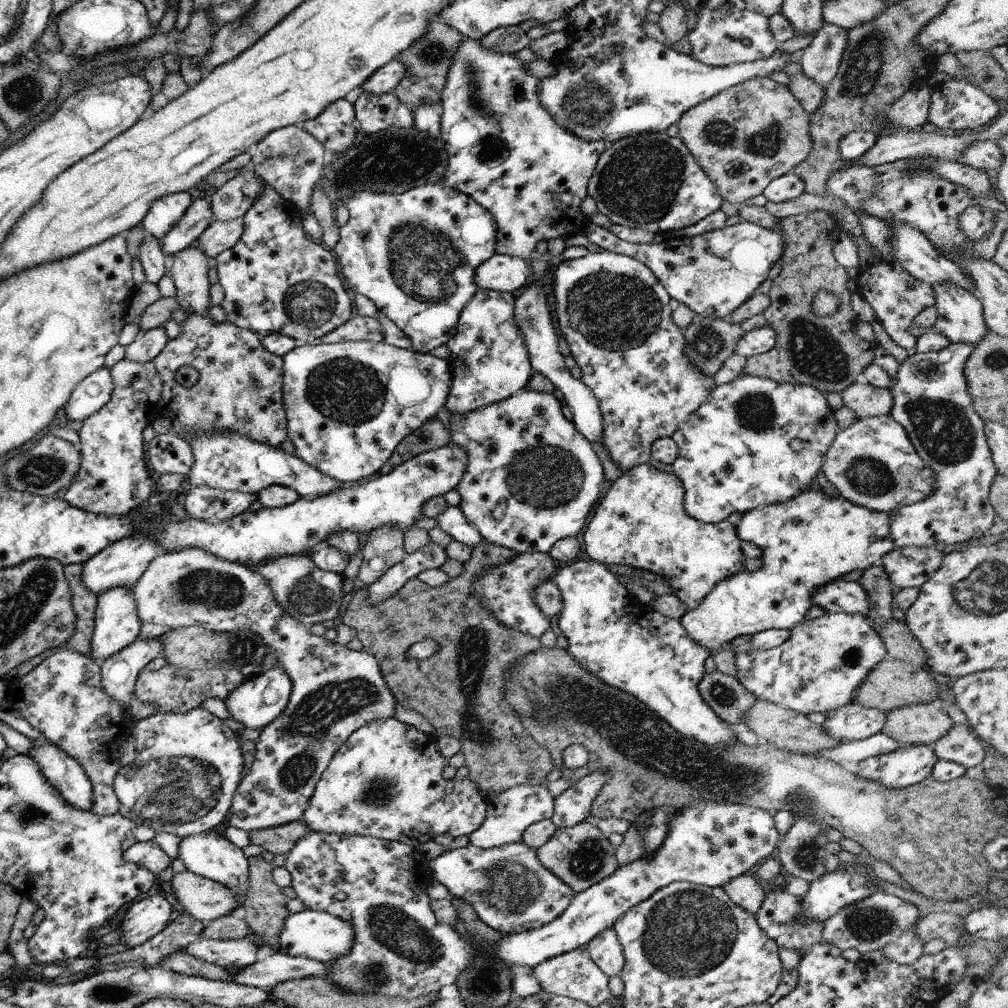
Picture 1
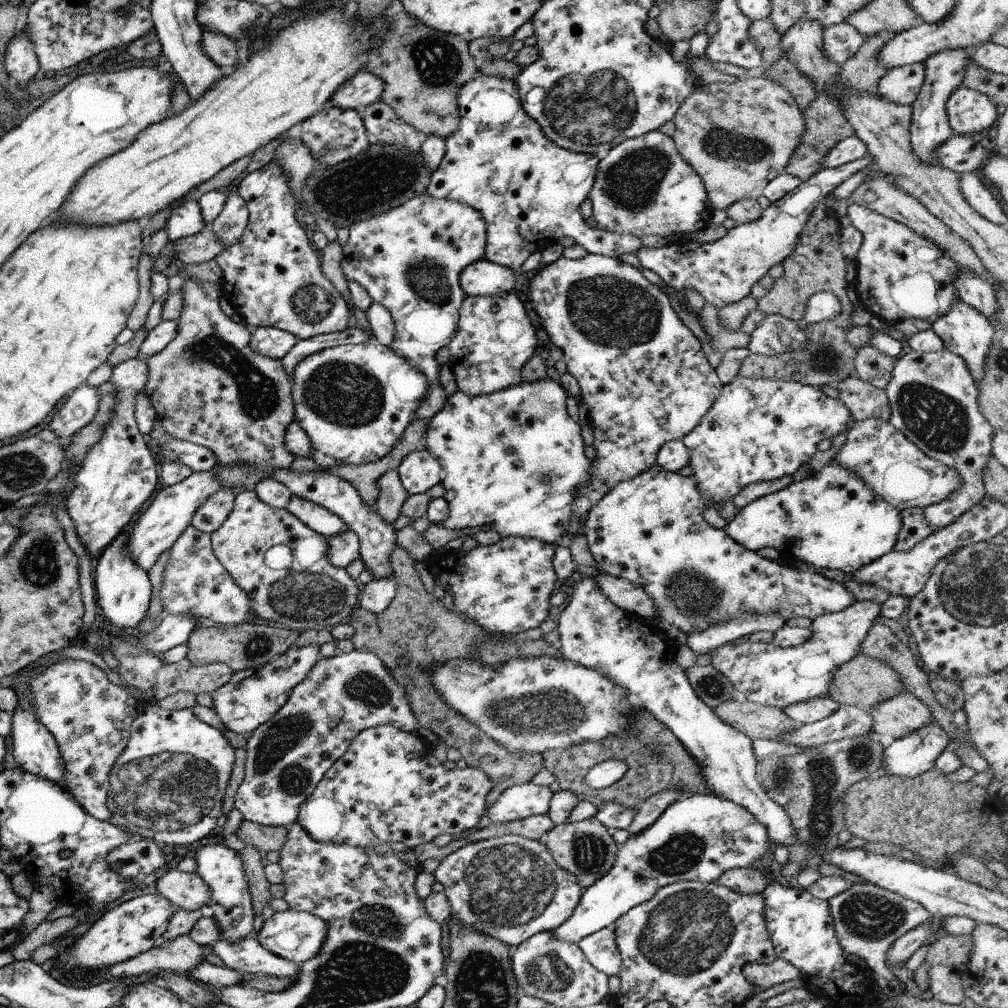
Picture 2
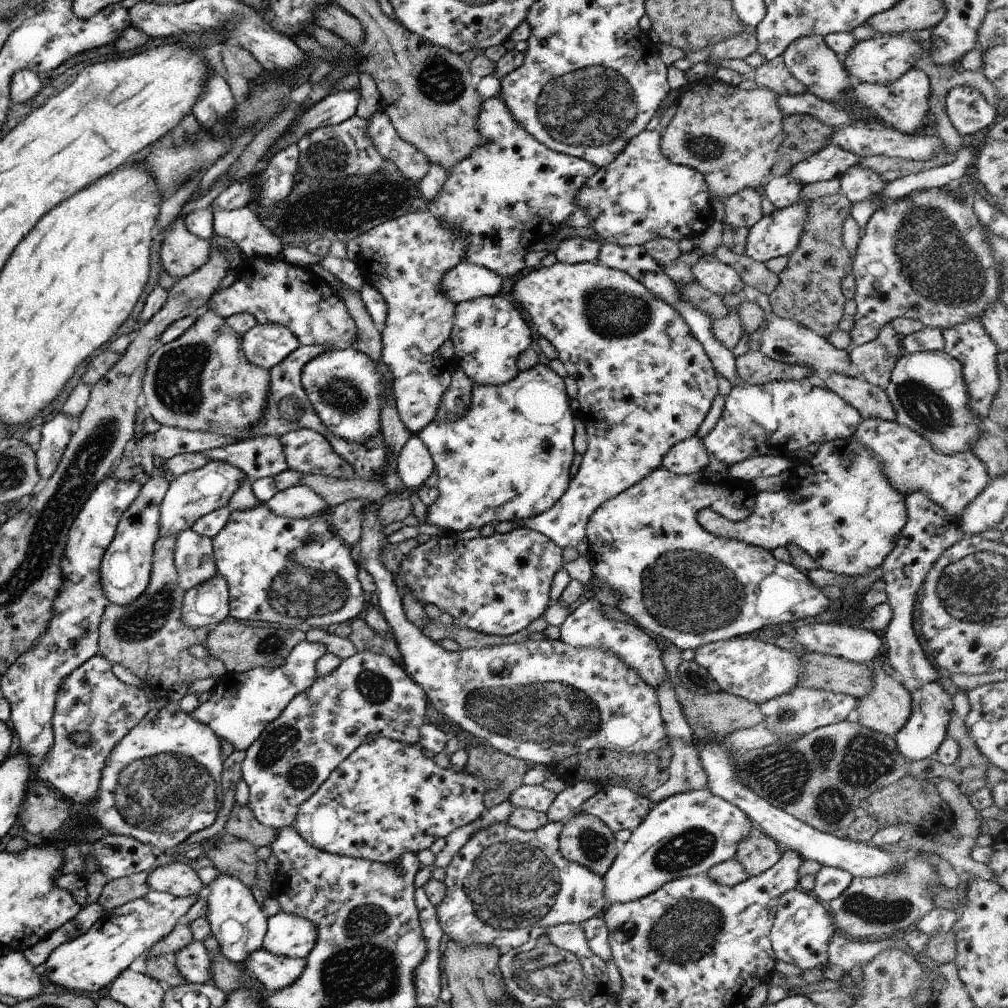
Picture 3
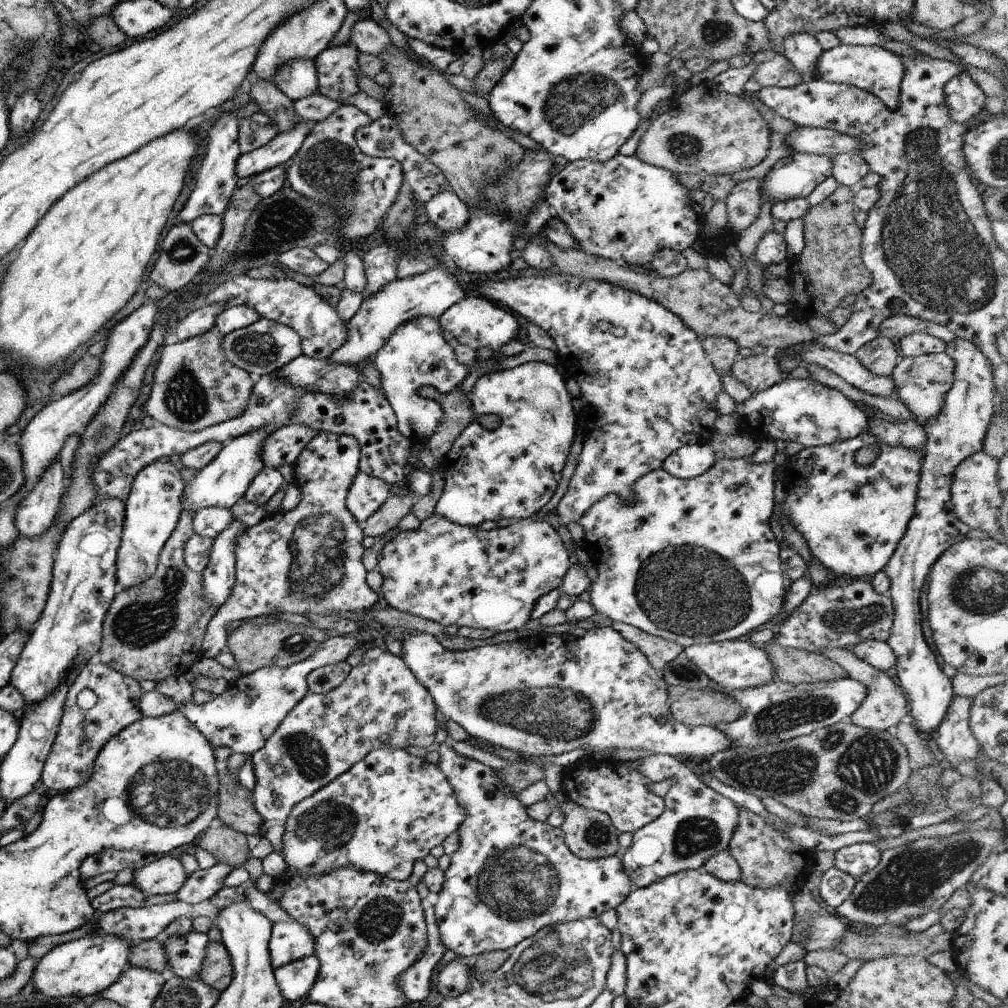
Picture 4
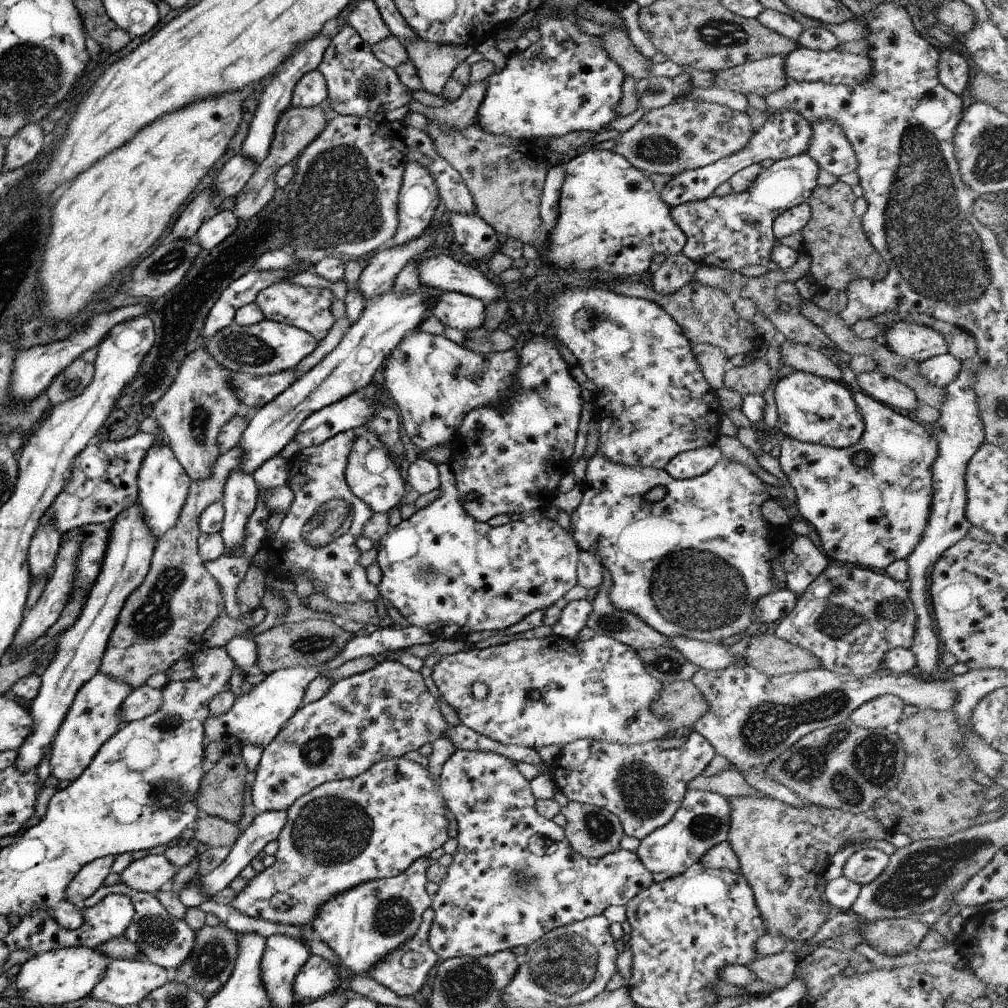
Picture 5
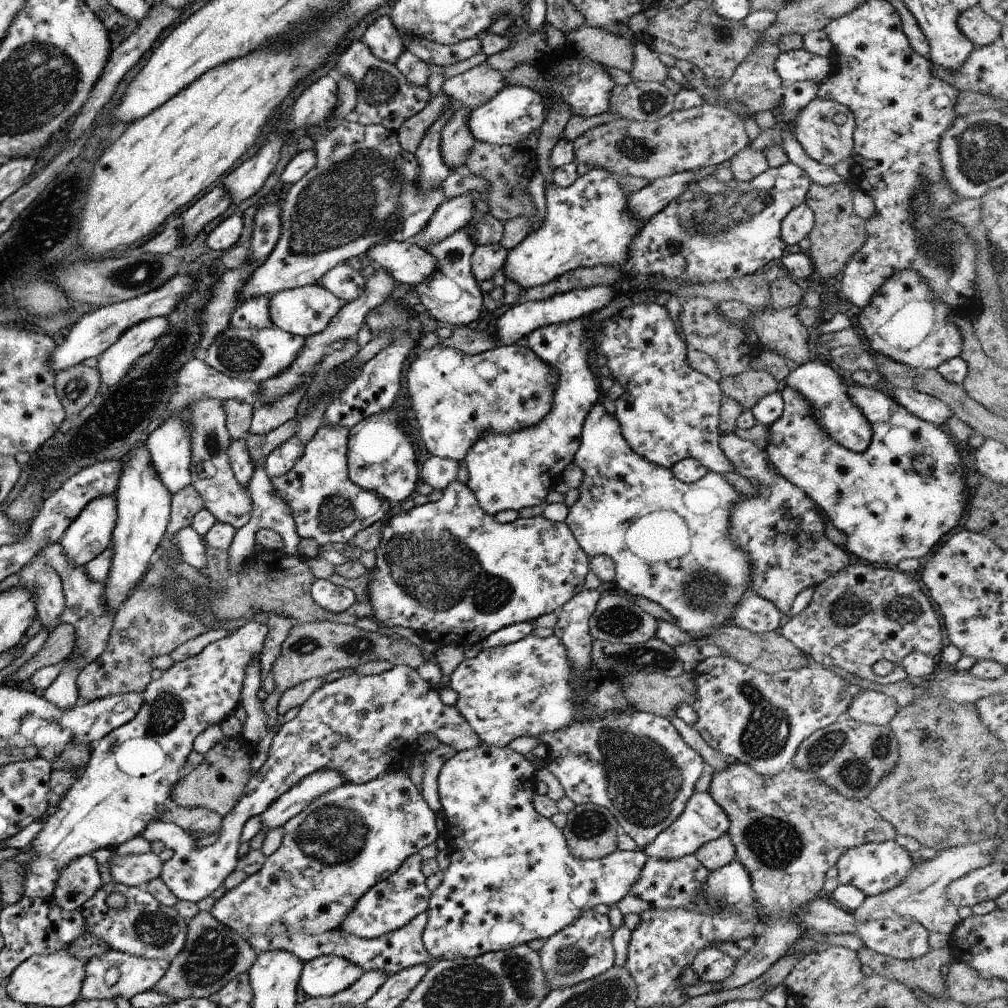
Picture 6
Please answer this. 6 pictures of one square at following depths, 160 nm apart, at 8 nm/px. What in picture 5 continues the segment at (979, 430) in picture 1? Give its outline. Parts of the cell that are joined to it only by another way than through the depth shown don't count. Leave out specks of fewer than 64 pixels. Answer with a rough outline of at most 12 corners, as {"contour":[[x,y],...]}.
{"contour":[[945,352],[918,363],[918,375],[944,389],[960,360]]}

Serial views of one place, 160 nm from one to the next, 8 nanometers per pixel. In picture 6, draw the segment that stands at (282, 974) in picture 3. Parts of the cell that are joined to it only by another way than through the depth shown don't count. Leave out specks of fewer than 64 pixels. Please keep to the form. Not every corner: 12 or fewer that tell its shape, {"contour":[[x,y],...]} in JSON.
{"contour":[[345,958],[303,963],[298,985],[307,997],[329,997],[362,976]]}

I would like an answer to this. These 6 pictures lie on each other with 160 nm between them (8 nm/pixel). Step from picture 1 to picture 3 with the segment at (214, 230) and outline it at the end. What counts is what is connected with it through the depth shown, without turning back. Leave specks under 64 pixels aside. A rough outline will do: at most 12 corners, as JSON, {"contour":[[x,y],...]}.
{"contour":[[187,213],[173,218],[159,249],[160,268],[173,278],[197,270],[211,244],[191,234]]}

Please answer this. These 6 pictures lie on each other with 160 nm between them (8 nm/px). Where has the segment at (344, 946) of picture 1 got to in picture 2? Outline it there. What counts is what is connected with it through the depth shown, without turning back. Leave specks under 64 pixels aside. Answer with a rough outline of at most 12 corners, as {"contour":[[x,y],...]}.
{"contour":[[287,909],[266,916],[255,939],[300,966],[327,936],[317,916]]}

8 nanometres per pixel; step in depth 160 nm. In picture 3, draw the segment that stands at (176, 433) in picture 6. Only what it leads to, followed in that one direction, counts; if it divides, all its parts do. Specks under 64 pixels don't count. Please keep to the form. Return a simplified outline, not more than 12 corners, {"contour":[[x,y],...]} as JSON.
{"contour":[[167,474],[147,476],[99,565],[109,603],[145,590]]}

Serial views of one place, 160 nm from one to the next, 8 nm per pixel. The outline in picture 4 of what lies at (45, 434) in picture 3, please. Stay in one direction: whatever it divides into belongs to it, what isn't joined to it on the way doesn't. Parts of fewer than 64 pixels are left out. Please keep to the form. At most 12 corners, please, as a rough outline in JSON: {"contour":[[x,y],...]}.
{"contour":[[53,461],[16,507],[21,537],[34,539],[52,525],[64,492]]}

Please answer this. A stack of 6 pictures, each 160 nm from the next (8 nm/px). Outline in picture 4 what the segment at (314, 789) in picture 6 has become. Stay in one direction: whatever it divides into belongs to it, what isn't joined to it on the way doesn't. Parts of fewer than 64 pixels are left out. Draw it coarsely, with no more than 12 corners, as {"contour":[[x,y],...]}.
{"contour":[[221,863],[186,876],[175,901],[207,901],[232,868]]}

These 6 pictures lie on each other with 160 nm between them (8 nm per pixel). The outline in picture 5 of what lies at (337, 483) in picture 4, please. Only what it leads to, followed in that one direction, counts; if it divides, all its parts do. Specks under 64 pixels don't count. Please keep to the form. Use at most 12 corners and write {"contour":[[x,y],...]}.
{"contour":[[349,429],[288,458],[293,500],[264,539],[273,576],[310,570],[337,604],[380,600],[355,540],[373,512],[344,477]]}

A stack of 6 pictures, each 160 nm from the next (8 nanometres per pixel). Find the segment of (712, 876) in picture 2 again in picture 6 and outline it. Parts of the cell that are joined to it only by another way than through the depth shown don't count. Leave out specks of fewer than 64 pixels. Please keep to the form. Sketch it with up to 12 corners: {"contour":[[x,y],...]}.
{"contour":[[695,791],[641,851],[677,860],[723,836],[725,812]]}

